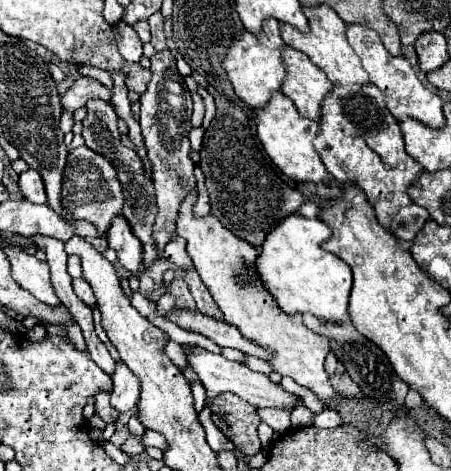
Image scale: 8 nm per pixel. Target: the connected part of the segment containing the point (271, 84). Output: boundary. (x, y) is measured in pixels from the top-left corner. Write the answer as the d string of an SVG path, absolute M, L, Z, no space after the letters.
M266 19L264 21L264 31L256 37L248 31L244 31L240 35L240 39L236 39L230 49L228 55L222 63L222 67L228 73L228 79L236 91L236 95L252 109L262 109L268 105L268 101L272 99L272 93L280 91L288 71L284 67L282 61L282 49L284 49L284 41L280 37L280 27L278 21L274 19Z

